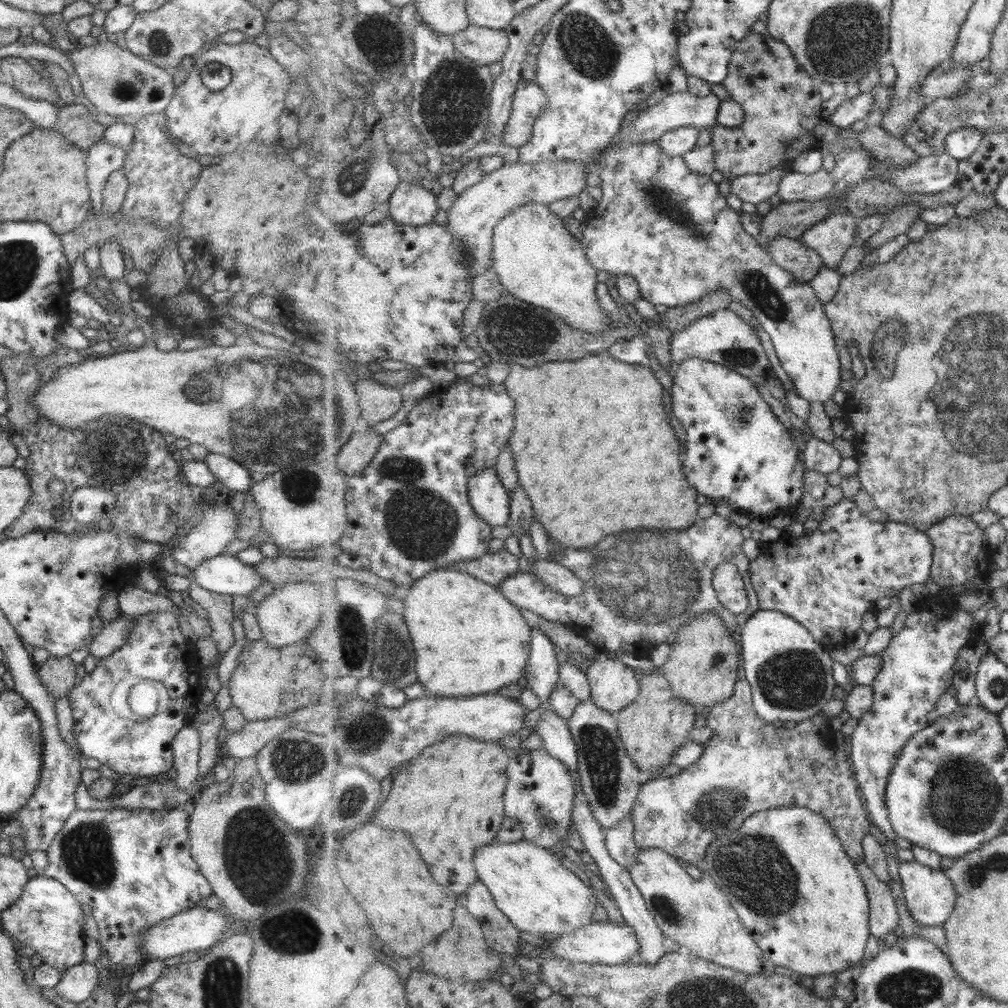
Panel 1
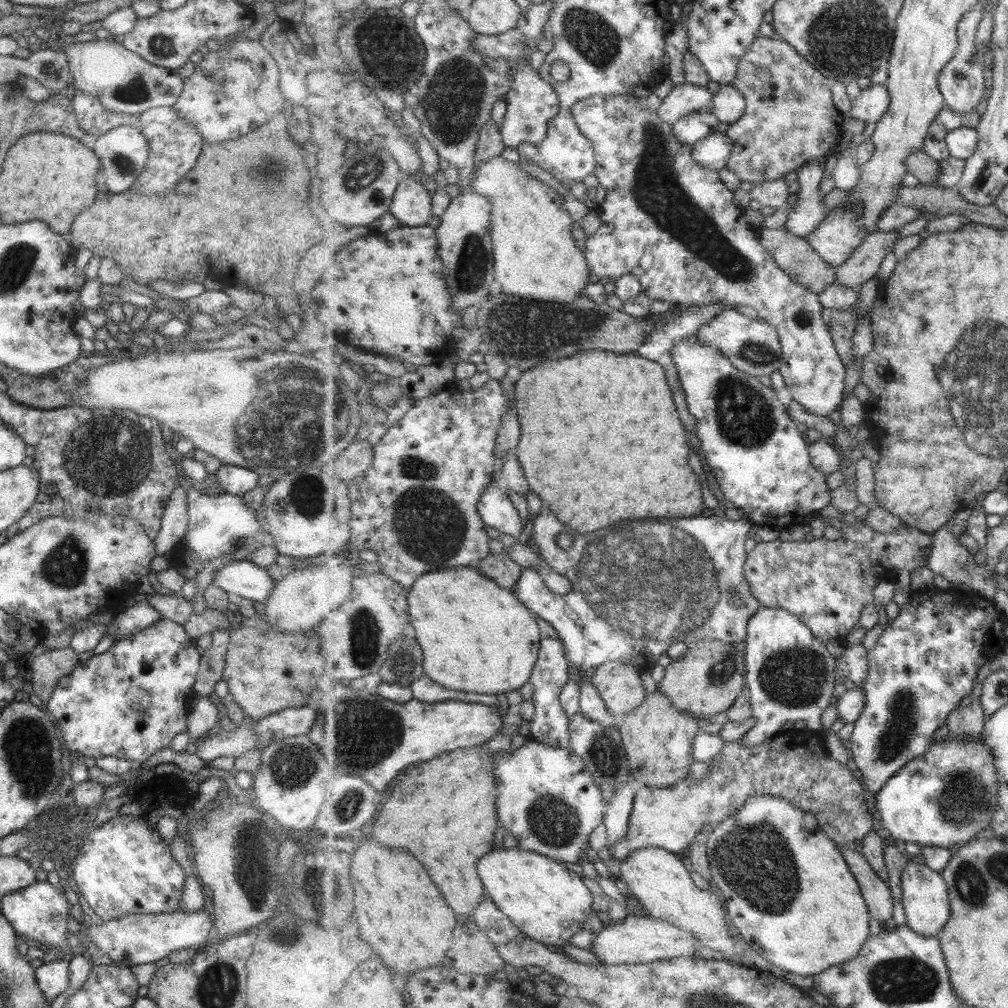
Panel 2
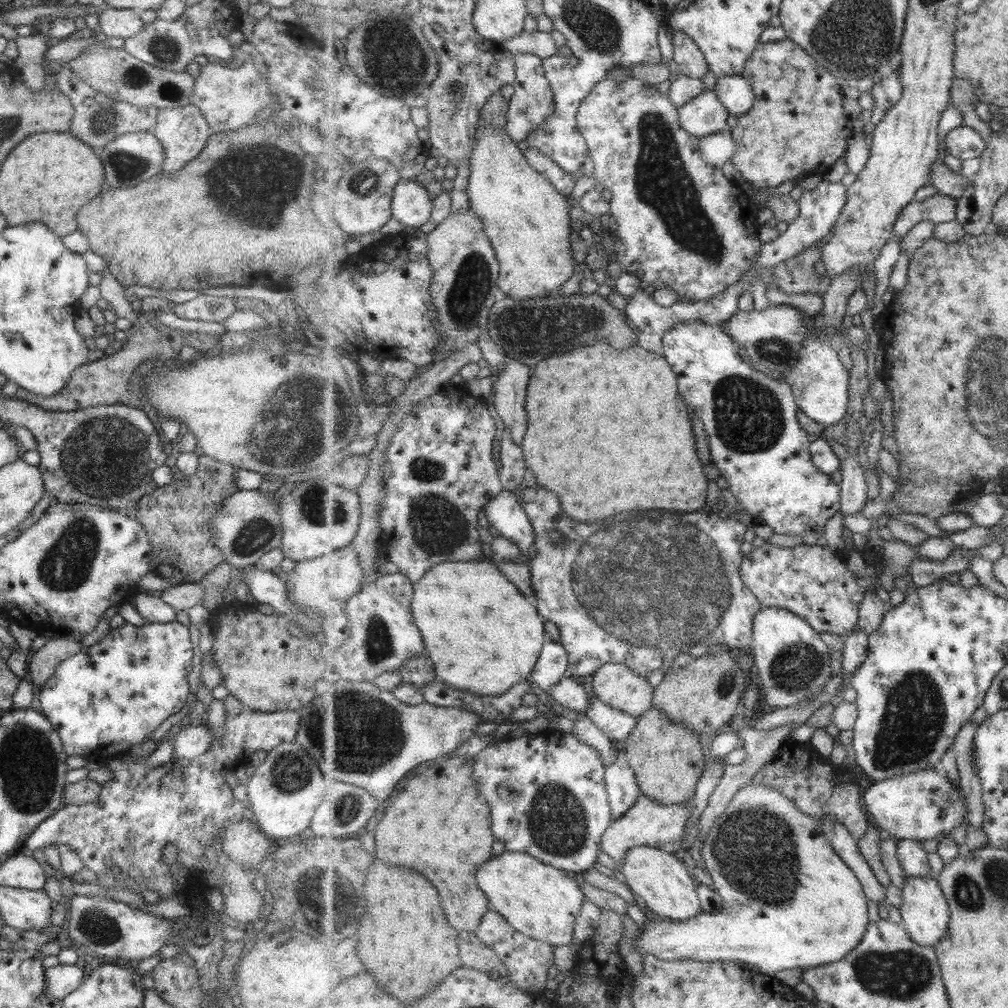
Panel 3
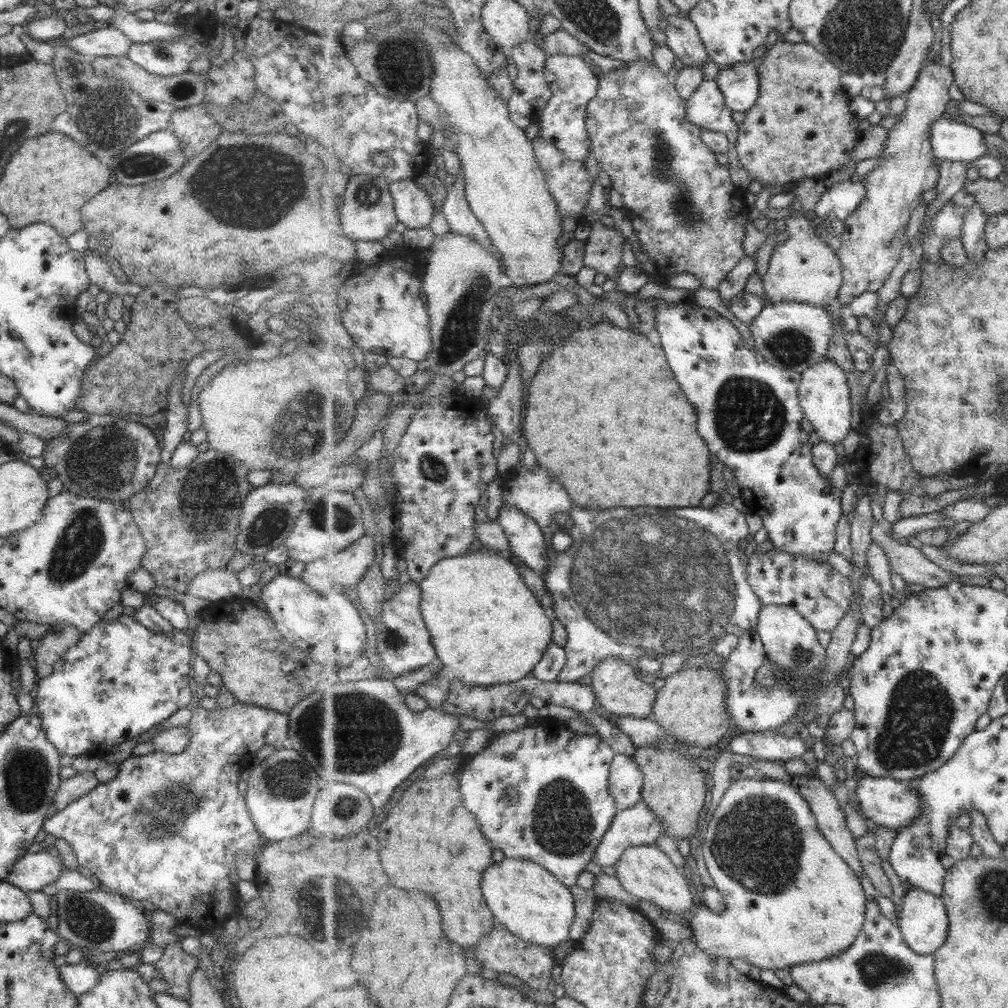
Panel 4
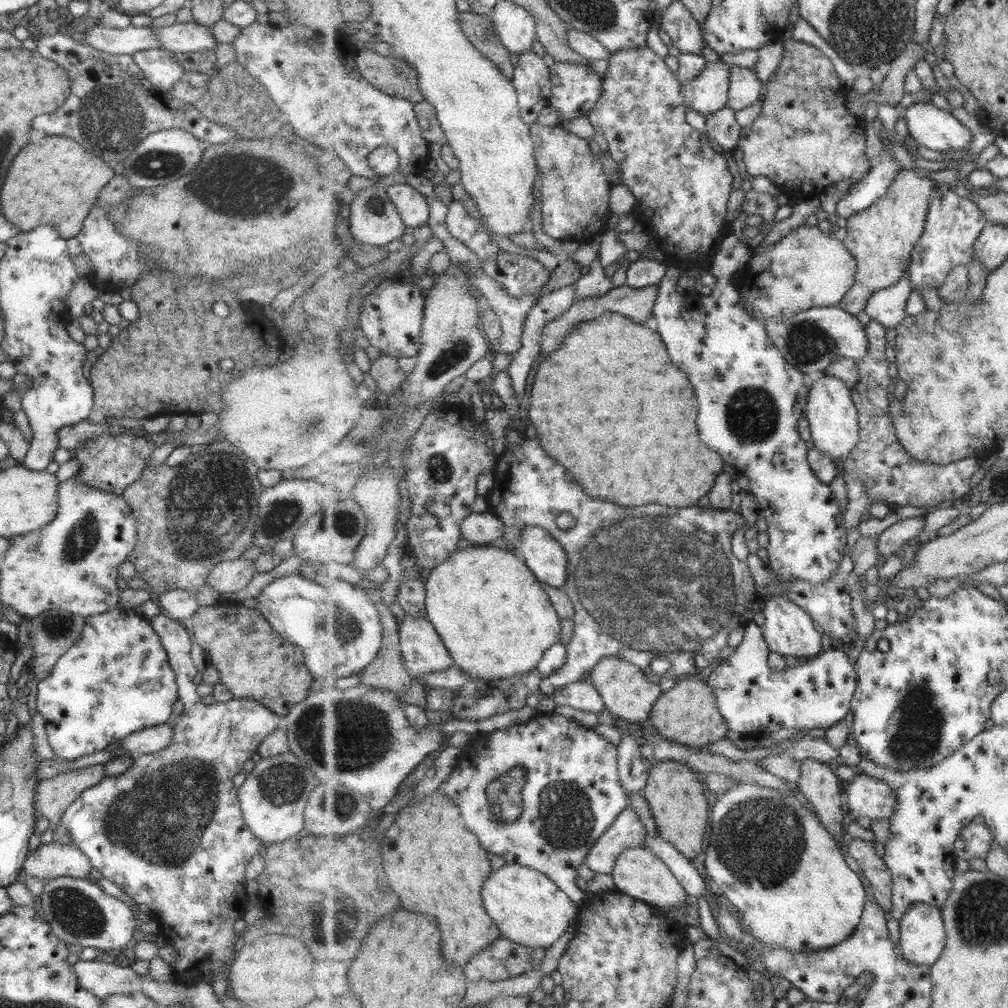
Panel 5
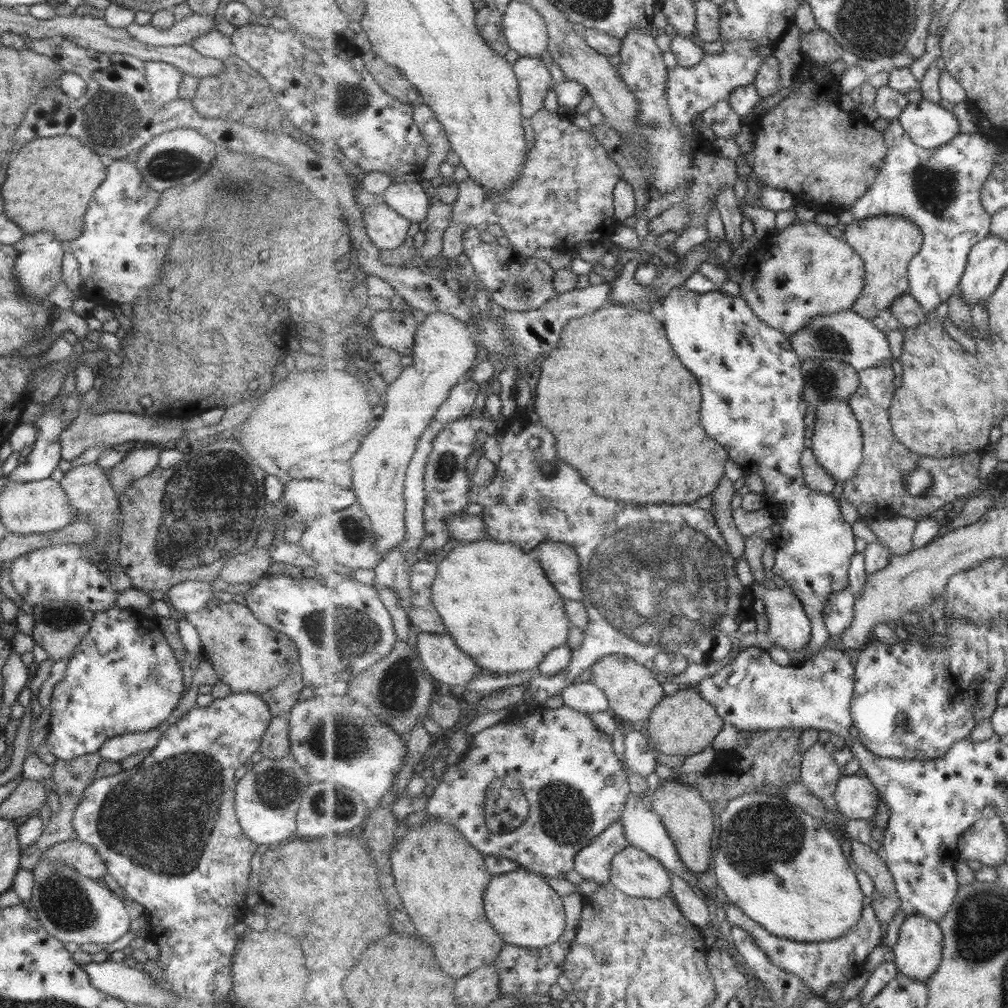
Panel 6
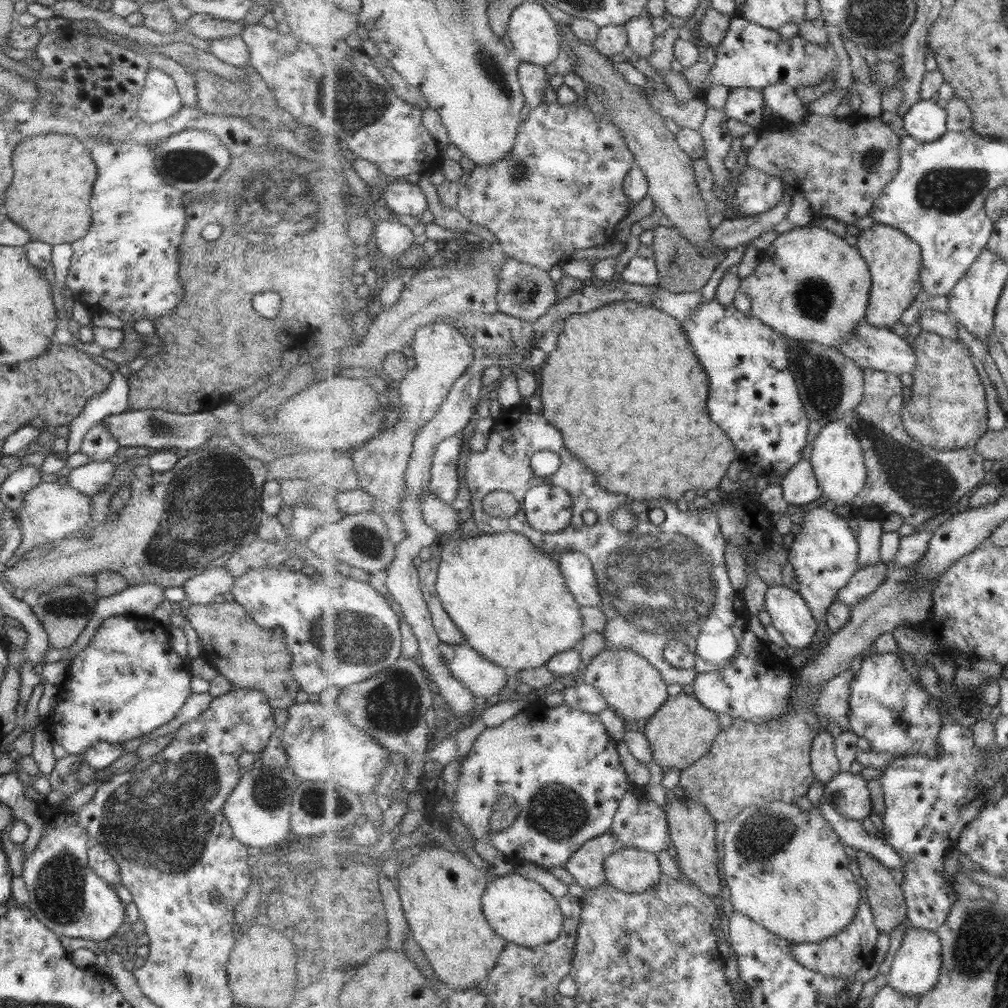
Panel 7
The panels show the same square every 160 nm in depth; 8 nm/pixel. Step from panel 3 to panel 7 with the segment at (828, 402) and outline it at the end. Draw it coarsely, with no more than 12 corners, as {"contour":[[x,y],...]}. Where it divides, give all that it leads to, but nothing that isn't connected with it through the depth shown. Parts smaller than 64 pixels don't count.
{"contour":[[851,423],[821,426],[810,461],[823,500],[851,509],[868,477]]}

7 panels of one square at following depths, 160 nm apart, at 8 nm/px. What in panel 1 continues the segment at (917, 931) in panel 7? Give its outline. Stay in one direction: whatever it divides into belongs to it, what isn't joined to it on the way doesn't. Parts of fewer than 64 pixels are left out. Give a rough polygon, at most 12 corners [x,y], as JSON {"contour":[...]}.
{"contour":[[900,864],[906,903],[925,926],[943,926],[958,899],[946,872]]}

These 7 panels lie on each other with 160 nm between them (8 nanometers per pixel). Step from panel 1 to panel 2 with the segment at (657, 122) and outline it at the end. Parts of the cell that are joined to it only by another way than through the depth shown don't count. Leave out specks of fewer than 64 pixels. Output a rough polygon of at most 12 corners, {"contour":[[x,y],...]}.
{"contour":[[686,81],[662,99],[661,120],[684,116],[714,108],[707,87]]}

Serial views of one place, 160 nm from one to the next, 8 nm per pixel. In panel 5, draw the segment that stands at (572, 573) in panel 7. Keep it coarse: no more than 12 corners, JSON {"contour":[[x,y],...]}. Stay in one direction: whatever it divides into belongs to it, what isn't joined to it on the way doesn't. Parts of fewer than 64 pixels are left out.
{"contour":[[527,527],[514,552],[564,590],[570,559],[547,529]]}

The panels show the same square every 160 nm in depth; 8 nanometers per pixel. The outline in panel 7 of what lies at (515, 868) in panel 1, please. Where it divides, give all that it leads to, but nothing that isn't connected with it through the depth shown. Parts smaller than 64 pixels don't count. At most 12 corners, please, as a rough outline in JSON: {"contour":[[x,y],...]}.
{"contour":[[519,873],[493,876],[490,925],[525,947],[564,930],[555,897]]}

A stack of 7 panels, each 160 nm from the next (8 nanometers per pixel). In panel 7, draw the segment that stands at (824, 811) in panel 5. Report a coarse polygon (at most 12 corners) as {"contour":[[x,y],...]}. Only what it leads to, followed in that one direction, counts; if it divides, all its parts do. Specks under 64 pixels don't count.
{"contour":[[822,729],[812,743],[812,768],[828,784],[842,771],[834,740]]}

